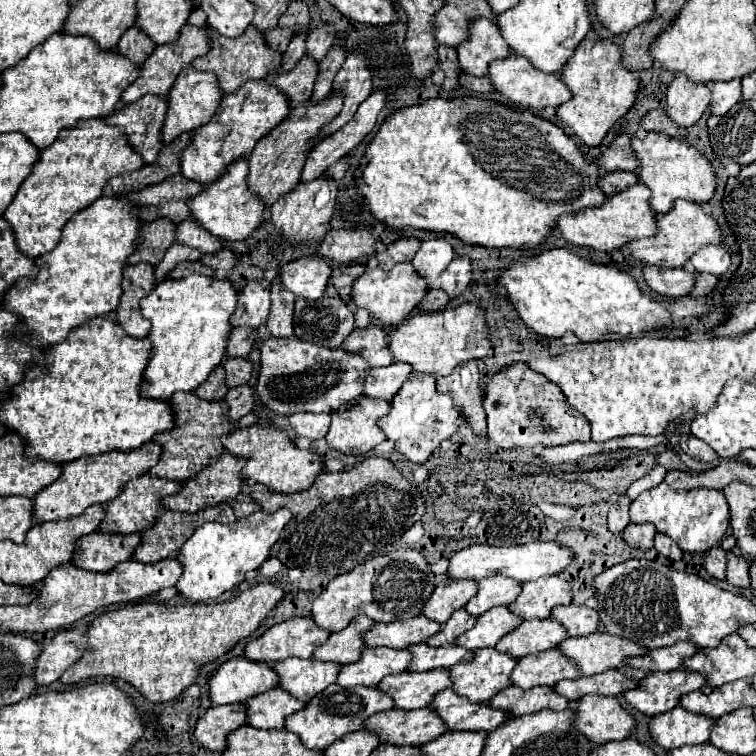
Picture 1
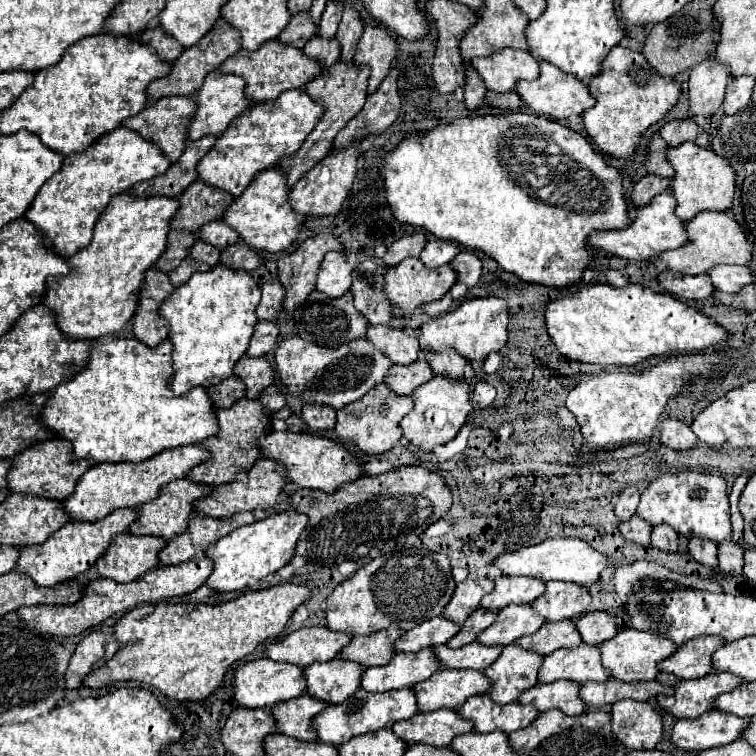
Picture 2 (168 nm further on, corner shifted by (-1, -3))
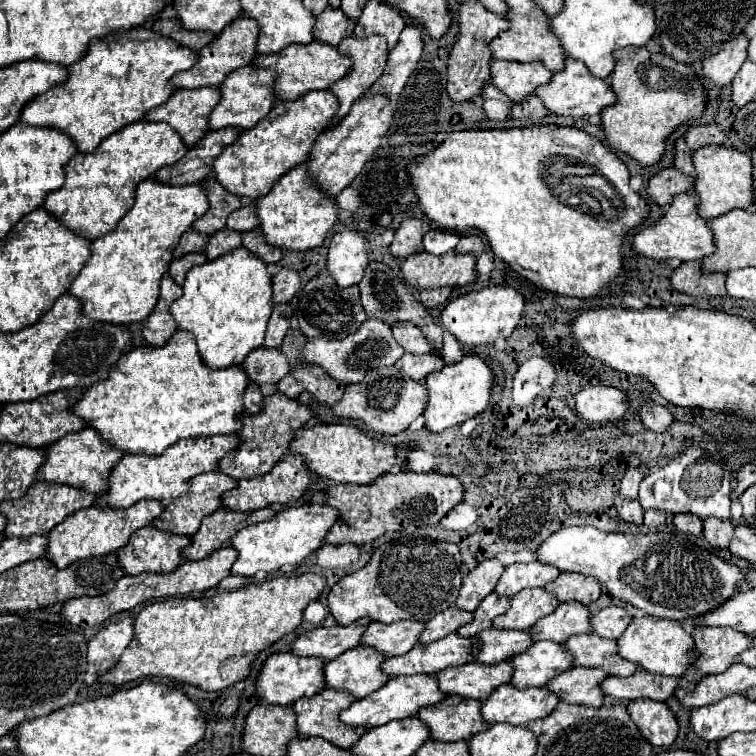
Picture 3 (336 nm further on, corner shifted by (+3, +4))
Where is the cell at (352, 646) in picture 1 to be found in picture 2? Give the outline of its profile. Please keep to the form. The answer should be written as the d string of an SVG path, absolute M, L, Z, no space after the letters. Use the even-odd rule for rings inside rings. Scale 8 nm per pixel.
M389 627L371 635L355 635L353 641L343 649L341 659L351 659L355 663L363 663L365 667L387 665L391 655L395 655L395 639L399 639L405 631L399 627Z

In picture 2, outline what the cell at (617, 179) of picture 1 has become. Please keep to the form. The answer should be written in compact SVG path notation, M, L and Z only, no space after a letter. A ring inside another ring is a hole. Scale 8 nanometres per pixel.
M645 175L639 183L635 183L633 187L633 193L631 193L631 199L635 205L647 205L655 195L663 193L663 191L669 191L669 179L663 179L659 175Z

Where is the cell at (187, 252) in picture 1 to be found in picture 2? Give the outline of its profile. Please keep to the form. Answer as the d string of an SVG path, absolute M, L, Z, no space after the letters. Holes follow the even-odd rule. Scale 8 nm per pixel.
M197 241L195 247L193 247L191 253L189 253L191 259L195 259L195 261L203 261L203 263L209 263L211 267L215 267L215 265L219 263L219 255L221 255L219 249L215 249L215 247L211 247L209 243L203 243L203 241Z

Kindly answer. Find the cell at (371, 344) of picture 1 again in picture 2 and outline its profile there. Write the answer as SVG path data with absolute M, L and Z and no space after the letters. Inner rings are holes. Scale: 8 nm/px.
M369 327L367 337L377 349L381 349L397 365L409 365L419 359L421 347L417 337L403 329Z

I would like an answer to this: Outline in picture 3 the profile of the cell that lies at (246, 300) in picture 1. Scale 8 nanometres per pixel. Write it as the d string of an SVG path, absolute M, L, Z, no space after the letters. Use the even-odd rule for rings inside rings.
M281 268L275 276L273 276L273 302L281 304L281 302L289 302L293 298L293 294L299 290L301 280L299 274L295 270L289 268Z

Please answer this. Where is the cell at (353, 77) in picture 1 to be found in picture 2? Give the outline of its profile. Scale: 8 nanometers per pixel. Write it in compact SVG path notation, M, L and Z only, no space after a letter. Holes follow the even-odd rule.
M367 25L353 61L357 65L367 65L367 63L371 65L369 93L373 93L379 87L383 77L389 73L395 57L397 57L395 37L381 25L375 25L375 27Z

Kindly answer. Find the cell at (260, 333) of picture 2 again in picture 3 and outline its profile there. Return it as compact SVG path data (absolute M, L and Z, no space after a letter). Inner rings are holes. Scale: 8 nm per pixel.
M275 304L271 318L267 322L267 332L265 332L265 342L263 348L277 348L283 340L283 336L289 330L289 318L293 316L293 310L289 304Z

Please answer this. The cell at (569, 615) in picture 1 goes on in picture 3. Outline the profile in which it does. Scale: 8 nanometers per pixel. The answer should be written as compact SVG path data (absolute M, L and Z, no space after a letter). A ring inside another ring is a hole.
M609 606L609 608L603 608L597 614L593 614L589 622L591 622L595 634L599 634L603 638L617 640L625 632L627 624L631 622L631 616L627 614L625 608Z

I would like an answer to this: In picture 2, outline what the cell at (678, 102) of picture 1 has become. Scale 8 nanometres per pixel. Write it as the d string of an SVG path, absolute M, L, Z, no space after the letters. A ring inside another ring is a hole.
M717 59L703 61L691 69L689 101L693 115L711 117L723 103L731 73Z

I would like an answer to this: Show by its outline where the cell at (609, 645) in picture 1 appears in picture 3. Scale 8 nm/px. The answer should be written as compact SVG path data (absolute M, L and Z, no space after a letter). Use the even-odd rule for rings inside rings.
M645 616L641 620L631 620L627 630L617 640L617 654L633 664L637 664L641 670L651 674L667 674L667 676L681 676L691 660L693 660L693 640L691 634L685 632L681 622L675 620L663 620L663 618L651 618Z

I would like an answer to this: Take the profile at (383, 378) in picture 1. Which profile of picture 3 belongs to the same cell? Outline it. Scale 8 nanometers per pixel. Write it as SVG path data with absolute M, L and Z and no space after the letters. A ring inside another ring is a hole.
M403 354L395 362L395 368L399 368L399 372L409 376L411 380L423 380L427 374L431 374L443 366L445 366L445 362L439 354L423 354L423 356Z

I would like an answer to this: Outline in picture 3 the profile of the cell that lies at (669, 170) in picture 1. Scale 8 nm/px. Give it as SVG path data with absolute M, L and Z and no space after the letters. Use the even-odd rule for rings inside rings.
M701 146L693 152L693 166L695 166L695 184L693 194L699 198L697 214L707 218L721 216L723 212L729 212L731 208L747 208L753 202L753 190L751 190L751 160L747 154L725 148L725 146Z

